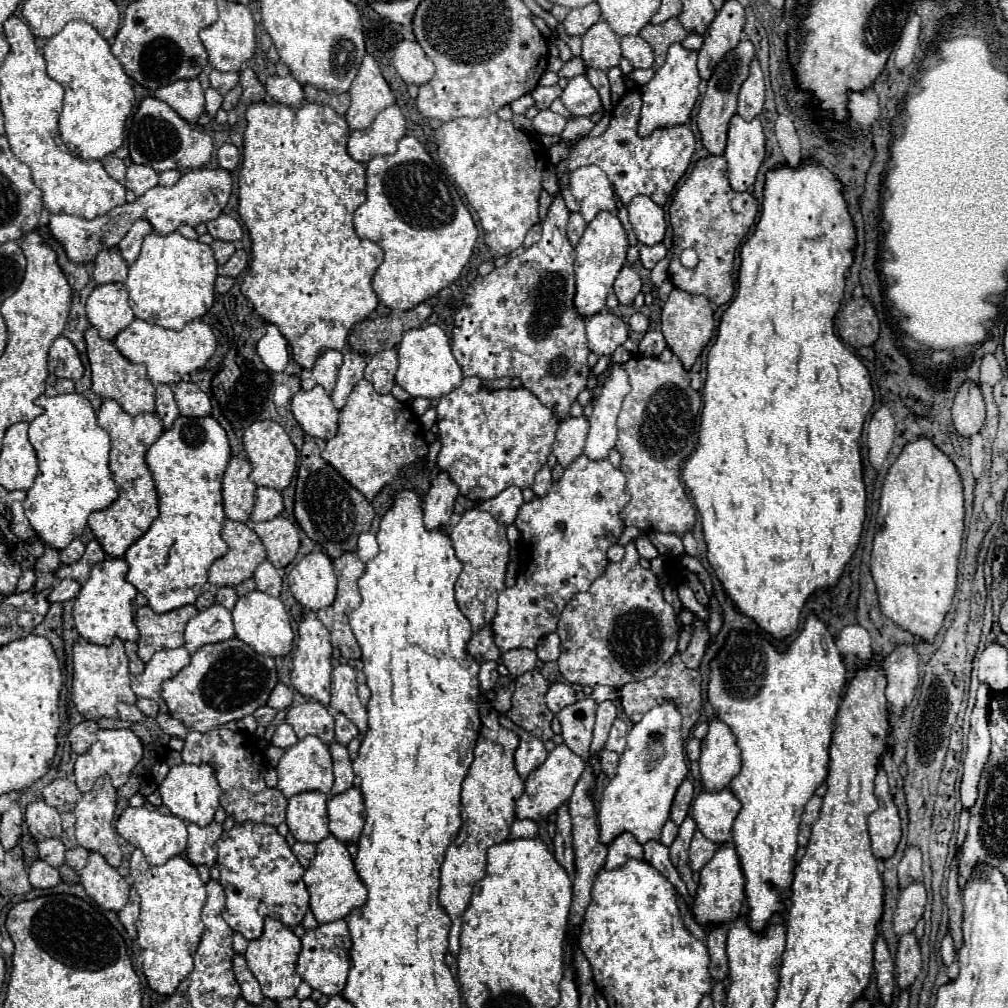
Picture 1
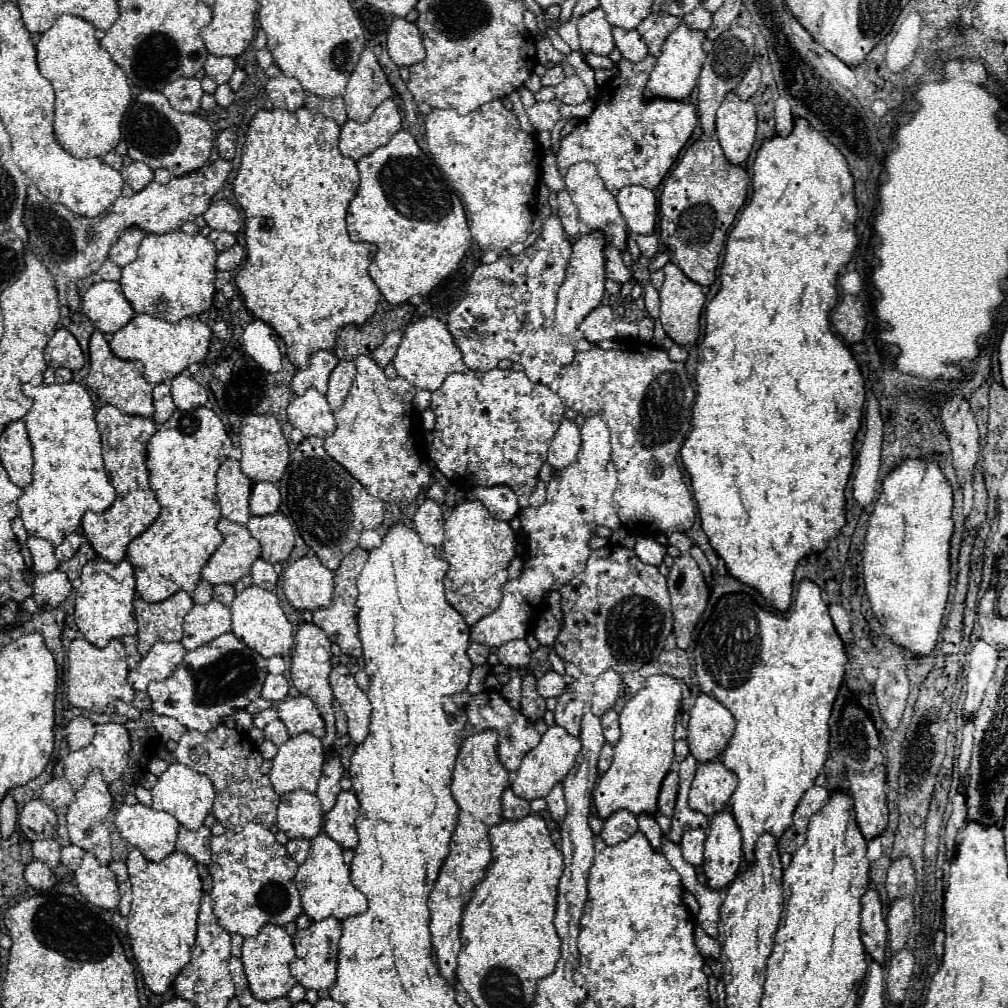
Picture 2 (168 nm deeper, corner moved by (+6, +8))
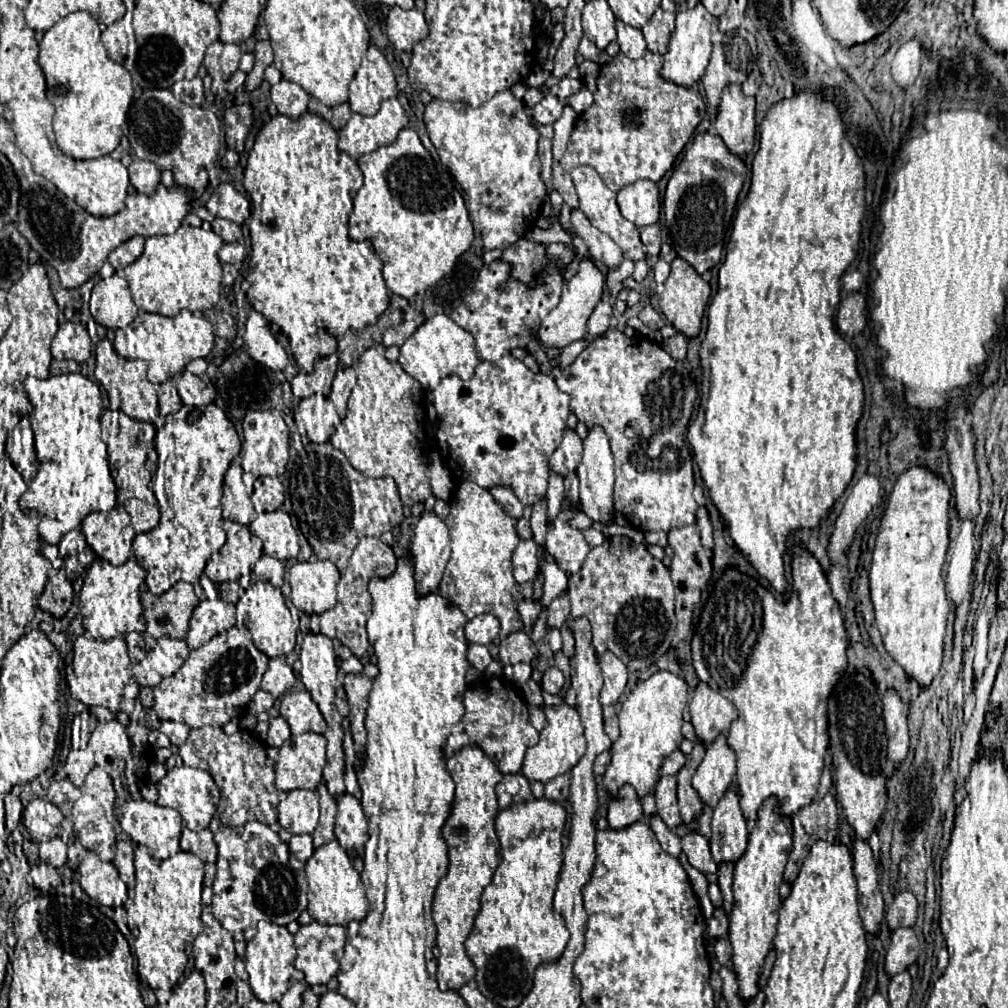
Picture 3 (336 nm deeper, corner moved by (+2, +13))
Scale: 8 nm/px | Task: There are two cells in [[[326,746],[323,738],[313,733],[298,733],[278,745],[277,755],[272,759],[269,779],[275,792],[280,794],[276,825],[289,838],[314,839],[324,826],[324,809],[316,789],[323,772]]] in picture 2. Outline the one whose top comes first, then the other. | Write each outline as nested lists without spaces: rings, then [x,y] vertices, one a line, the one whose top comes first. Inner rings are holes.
[[[298,733],[290,736],[285,743],[278,745],[277,755],[272,759],[269,779],[278,794],[289,793],[297,789],[316,792],[318,781],[323,772],[326,746],[323,738],[316,737],[313,733]]]
[[[297,789],[280,794],[276,825],[289,838],[314,839],[324,826],[324,809],[316,792]]]

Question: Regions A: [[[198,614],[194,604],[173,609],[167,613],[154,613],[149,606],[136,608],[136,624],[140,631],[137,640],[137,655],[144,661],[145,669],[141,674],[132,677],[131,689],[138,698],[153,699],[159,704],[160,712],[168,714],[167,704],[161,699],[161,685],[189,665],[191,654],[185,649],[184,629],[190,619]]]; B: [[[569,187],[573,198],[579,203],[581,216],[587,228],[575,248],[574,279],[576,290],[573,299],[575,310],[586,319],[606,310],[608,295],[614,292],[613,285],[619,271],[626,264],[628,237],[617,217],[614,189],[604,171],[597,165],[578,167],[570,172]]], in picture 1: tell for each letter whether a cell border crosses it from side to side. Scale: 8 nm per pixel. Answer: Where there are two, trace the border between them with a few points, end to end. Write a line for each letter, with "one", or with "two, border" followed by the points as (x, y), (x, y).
A: two, border (183, 646), (161, 648), (147, 663)
B: two, border (616, 216), (607, 210), (601, 210), (588, 224)

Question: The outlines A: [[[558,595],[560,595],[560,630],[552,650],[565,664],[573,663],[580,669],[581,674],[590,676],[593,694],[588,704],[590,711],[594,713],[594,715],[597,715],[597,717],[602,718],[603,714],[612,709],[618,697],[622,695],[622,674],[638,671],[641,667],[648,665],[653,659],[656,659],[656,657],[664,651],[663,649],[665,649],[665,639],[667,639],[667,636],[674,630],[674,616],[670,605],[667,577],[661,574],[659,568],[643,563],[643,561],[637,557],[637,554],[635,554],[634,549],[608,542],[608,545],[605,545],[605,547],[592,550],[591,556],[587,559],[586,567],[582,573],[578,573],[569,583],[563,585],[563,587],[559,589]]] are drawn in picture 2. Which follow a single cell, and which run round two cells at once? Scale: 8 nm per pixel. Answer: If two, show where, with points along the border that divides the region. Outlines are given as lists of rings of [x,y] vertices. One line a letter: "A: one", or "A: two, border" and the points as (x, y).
A: two, border (621, 674), (612, 669), (607, 669), (591, 679)

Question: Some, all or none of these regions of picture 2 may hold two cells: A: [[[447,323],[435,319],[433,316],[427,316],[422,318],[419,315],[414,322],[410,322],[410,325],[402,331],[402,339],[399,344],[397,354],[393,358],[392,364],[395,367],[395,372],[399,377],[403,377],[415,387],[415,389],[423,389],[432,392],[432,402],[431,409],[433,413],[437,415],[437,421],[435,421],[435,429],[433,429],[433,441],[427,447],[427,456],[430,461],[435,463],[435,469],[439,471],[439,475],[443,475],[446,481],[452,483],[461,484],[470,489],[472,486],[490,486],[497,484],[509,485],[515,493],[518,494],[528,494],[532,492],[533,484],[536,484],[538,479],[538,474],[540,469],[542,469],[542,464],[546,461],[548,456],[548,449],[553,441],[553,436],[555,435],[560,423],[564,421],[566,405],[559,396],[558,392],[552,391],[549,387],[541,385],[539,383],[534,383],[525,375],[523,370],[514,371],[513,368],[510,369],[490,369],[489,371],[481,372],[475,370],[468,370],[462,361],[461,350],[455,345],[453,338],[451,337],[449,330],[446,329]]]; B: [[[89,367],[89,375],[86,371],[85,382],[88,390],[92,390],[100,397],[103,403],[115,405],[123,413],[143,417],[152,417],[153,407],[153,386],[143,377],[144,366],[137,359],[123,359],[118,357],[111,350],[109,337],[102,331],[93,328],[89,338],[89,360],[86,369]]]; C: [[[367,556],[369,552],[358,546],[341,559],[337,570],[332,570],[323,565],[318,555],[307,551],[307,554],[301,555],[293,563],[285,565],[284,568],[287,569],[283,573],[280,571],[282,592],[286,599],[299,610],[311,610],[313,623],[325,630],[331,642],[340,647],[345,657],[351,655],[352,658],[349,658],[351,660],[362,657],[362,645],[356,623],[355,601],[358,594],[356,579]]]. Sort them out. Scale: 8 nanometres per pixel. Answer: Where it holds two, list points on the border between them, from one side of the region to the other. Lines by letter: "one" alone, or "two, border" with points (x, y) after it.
A: two, border (467, 370), (452, 372), (432, 392)
B: one
C: two, border (334, 570), (330, 601), (323, 606), (317, 606), (311, 610)

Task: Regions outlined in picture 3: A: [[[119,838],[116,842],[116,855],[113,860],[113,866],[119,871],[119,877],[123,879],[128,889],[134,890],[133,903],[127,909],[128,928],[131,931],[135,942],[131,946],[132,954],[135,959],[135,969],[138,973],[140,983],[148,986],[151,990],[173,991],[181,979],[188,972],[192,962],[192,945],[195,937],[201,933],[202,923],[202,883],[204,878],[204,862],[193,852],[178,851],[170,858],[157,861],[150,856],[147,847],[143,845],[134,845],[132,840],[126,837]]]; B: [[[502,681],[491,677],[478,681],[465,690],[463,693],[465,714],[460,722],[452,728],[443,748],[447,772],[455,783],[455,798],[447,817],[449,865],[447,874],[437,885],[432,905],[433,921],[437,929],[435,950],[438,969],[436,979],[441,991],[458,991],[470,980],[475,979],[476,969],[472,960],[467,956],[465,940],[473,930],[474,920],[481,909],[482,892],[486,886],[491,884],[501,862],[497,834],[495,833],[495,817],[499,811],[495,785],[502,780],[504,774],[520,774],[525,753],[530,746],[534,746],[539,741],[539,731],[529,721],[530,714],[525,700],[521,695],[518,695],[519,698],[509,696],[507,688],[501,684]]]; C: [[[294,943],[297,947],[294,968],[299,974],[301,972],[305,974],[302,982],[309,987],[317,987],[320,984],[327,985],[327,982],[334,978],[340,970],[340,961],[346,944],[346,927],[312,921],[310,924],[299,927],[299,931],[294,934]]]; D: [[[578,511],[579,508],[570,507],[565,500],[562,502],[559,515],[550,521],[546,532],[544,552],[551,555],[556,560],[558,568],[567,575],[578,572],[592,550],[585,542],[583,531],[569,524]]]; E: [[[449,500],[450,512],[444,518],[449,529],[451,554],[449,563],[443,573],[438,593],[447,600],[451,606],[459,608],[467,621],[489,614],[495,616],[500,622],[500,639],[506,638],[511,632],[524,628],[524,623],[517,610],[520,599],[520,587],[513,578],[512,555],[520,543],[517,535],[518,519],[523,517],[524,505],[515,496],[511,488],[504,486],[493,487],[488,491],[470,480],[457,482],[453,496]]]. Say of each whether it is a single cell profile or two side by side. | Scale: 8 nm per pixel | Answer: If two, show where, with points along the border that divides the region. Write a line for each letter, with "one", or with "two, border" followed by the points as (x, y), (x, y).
A: two, border (135, 845), (132, 852), (132, 865), (134, 869), (133, 889)
B: two, border (446, 759), (466, 745), (476, 745), (503, 774)
C: one
D: one
E: two, border (490, 490), (492, 498), (507, 513), (517, 519)

